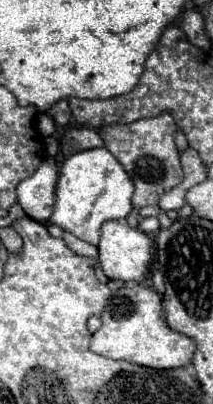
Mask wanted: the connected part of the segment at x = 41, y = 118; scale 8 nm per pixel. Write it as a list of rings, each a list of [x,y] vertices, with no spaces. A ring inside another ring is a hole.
[[[47,113],[38,114],[37,125],[40,133],[45,137],[52,135],[56,130],[55,122]]]

